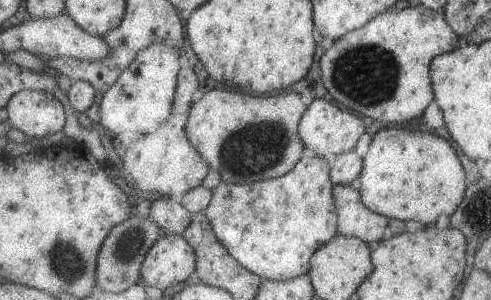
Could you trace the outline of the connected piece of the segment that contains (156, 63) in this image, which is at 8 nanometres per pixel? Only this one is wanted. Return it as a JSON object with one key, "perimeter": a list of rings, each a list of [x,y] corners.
{"perimeter":[[[154,44],[141,51],[136,62],[132,64],[121,75],[116,85],[113,85],[109,92],[103,96],[99,104],[101,119],[98,125],[101,131],[111,131],[114,135],[126,133],[142,134],[147,136],[156,133],[162,124],[168,123],[169,117],[174,115],[176,94],[178,89],[178,78],[182,69],[181,52],[177,47],[170,47],[168,44]]]}

